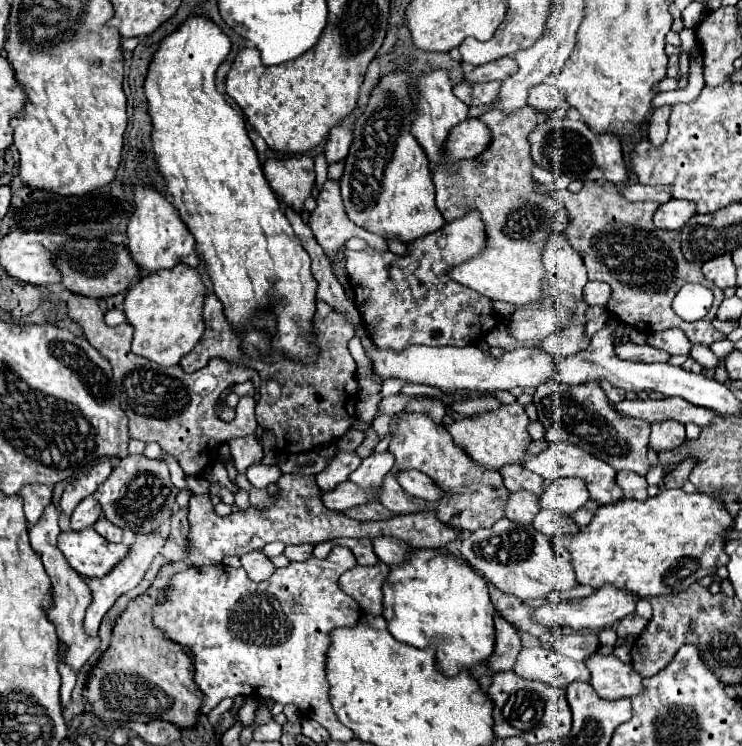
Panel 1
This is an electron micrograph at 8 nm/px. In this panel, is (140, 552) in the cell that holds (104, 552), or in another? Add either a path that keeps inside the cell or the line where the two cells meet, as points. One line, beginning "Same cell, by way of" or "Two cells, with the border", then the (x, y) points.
Two cells, with the border (90, 580), (106, 577), (107, 573), (110, 573), (127, 557), (131, 546)

